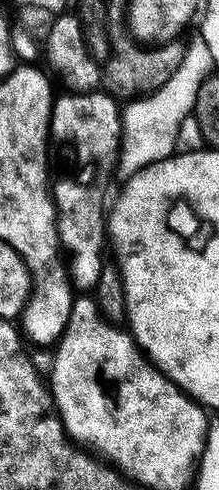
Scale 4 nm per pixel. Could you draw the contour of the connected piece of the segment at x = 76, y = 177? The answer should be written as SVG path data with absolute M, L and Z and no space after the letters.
M100 90L88 93L65 93L53 104L53 120L49 122L51 136L51 194L57 209L57 238L67 256L69 278L76 290L89 293L101 276L101 250L107 247L107 199L105 190L109 178L115 175L117 152L121 150L121 111L118 100Z

